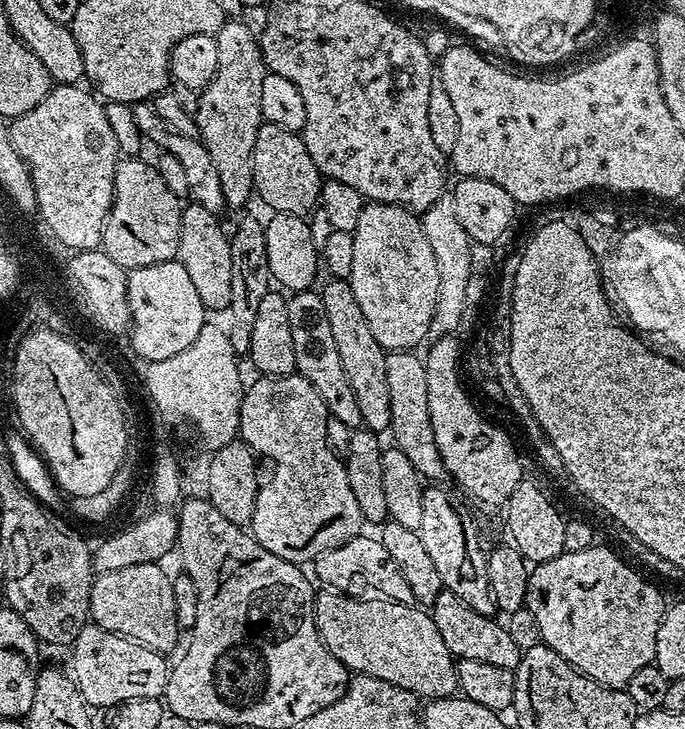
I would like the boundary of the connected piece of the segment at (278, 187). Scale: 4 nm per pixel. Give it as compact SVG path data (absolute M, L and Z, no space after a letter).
M264 122L252 154L252 183L255 191L274 211L288 212L291 216L304 216L317 207L322 177L314 158L310 156L303 139L297 133L287 132Z

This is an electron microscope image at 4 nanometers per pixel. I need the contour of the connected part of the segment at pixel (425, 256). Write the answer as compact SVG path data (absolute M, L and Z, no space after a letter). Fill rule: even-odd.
M368 202L364 205L362 218L358 222L356 231L352 233L354 238L354 270L350 277L350 283L354 290L354 298L358 301L358 306L362 306L362 314L366 317L366 326L370 326L370 334L388 352L403 352L405 350L415 349L415 344L420 344L424 339L429 339L432 331L432 319L436 313L436 304L440 301L440 275L438 274L438 262L434 258L434 250L430 250L430 242L424 233L424 226L421 217L417 213L407 209L400 208L397 204L378 204Z

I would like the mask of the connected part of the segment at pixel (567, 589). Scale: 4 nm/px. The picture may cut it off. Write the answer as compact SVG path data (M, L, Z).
M591 546L582 550L574 550L573 552L564 551L561 556L556 556L552 560L547 560L541 564L535 565L531 569L528 578L528 595L526 597L526 612L532 615L532 620L536 623L536 628L541 632L543 643L549 648L554 649L562 658L566 658L580 672L585 672L590 678L594 678L600 684L604 684L607 688L624 688L630 682L630 678L634 678L634 674L638 674L638 670L642 670L642 666L653 663L656 659L656 639L658 638L658 626L664 617L666 600L660 597L660 592L648 580L643 580L630 565L624 560L619 560L614 553L608 548L598 548L599 546Z

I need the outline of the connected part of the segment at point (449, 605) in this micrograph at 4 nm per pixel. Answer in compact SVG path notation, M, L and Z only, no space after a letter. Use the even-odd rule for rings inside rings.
M440 592L435 603L430 606L430 615L434 626L438 626L438 634L442 634L442 642L446 642L450 654L456 660L490 662L490 666L513 670L520 665L522 644L499 624L499 619L478 614L478 610L470 610L470 606L466 606L466 602L462 602L462 598L453 592Z

